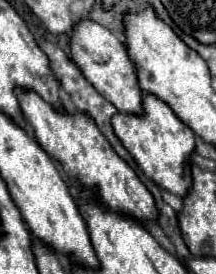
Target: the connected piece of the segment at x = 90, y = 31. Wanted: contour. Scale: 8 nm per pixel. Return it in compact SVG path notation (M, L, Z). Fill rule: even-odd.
M81 21L71 33L71 55L81 73L105 99L109 99L119 113L143 115L143 91L137 81L137 69L125 45L105 27L93 21Z

